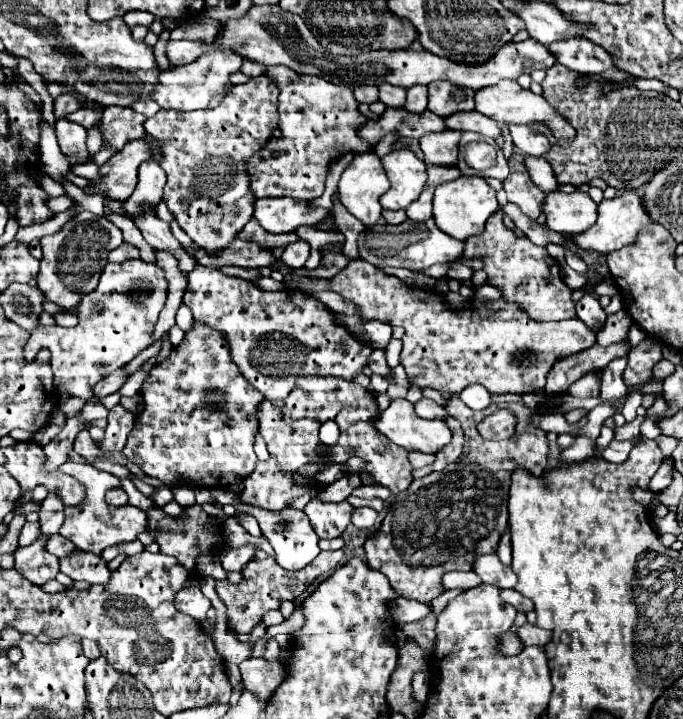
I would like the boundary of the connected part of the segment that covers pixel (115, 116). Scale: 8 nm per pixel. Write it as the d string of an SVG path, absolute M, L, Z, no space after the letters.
M106 107L100 127L104 133L104 143L120 151L128 141L146 135L144 121L146 117L134 113L130 107Z

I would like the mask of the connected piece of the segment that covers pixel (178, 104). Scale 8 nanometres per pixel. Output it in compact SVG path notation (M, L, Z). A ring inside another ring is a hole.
M208 51L202 57L198 57L194 63L190 65L180 65L180 67L172 67L166 73L158 75L158 83L156 89L152 91L152 99L162 107L162 109L176 109L176 111L192 111L192 109L206 109L208 101L222 93L230 81L228 77L232 73L236 73L242 65L242 57L238 53L232 51Z

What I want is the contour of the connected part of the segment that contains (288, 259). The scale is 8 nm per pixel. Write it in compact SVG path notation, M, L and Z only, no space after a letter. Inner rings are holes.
M296 241L294 245L288 245L288 249L284 249L282 261L288 267L304 267L304 263L308 259L308 253L310 253L308 243L306 241Z

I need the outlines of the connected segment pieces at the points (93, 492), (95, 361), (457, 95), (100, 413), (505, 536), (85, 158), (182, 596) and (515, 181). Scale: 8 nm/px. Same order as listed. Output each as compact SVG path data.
M68 461L66 465L60 467L62 471L66 469L68 475L76 477L84 489L88 491L86 493L86 499L76 505L76 507L66 507L64 513L66 513L66 521L64 525L60 527L60 535L64 535L66 539L70 539L80 551L90 551L90 553L96 553L100 555L106 547L112 547L112 545L120 545L120 543L128 543L128 541L136 541L140 533L148 531L148 517L146 517L146 511L142 511L132 505L125 505L122 507L113 507L106 505L104 501L104 493L108 489L114 489L120 485L120 479L116 476L99 471L88 463L72 463Z
M140 259L126 261L122 265L108 263L98 287L88 293L88 297L82 297L80 305L76 307L78 325L72 329L40 325L40 329L32 331L24 347L24 355L28 361L32 361L40 349L50 349L56 391L90 399L92 387L100 379L114 373L152 345L154 325L166 301L166 287L168 283L164 279L164 271L158 265L144 263Z
M432 81L428 85L428 111L450 117L460 111L474 111L474 89L452 85L450 81Z
M90 399L90 401L82 407L82 411L80 411L78 415L86 419L86 427L84 427L84 429L88 429L92 419L106 419L106 417L108 417L108 409L106 409L104 405L100 405L96 399Z
M506 529L500 537L500 543L498 543L498 549L496 549L496 555L500 557L500 561L504 565L510 565L512 561L512 547L510 547L510 531Z
M64 119L56 121L56 135L60 151L68 157L70 167L90 163L90 153L86 149L86 129L80 125L72 125Z
M196 575L192 579L192 585L188 585L188 589L182 589L176 595L176 609L190 615L190 617L194 617L198 623L206 621L206 613L210 609L210 599L206 599L202 595Z
M512 153L510 155L508 167L510 167L510 175L502 181L504 191L508 195L508 201L514 203L514 205L518 205L520 211L524 215L528 215L530 219L538 219L538 215L542 211L542 203L546 199L546 193L540 191L532 183L532 179L530 179L530 175L528 175L528 171L524 167L524 159L522 159L520 153Z

